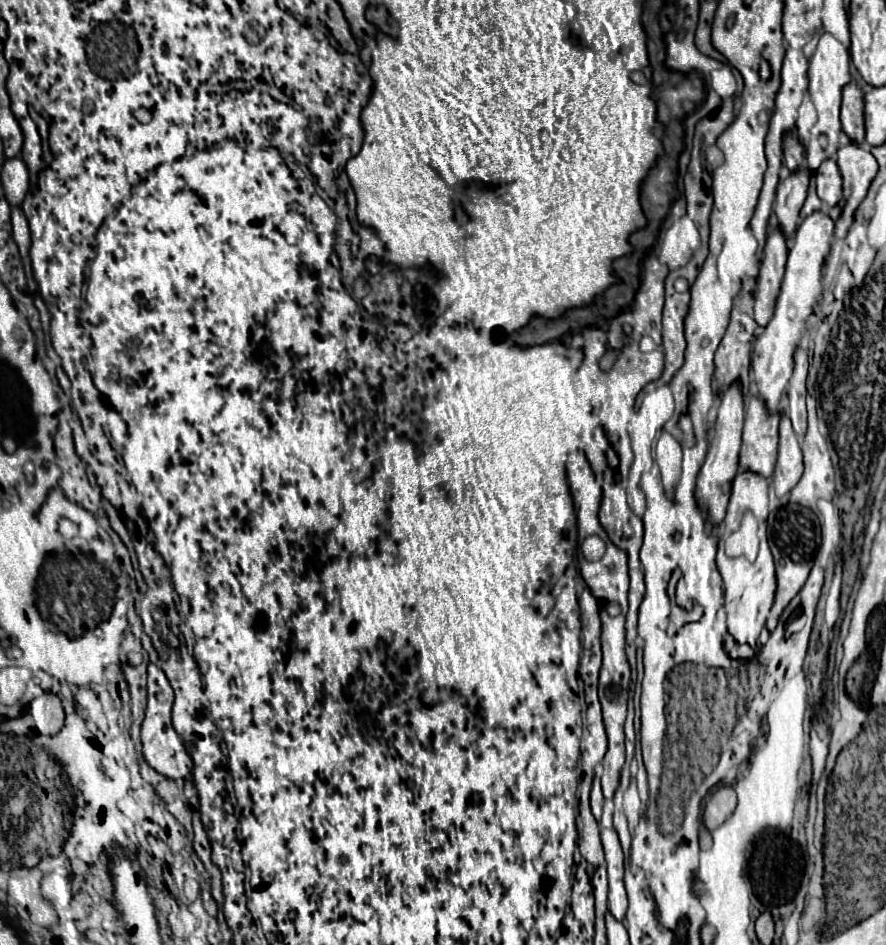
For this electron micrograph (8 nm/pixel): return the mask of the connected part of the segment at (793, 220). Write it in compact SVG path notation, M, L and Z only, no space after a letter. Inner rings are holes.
M798 170L790 178L786 178L778 184L774 212L778 216L780 232L786 238L792 238L794 232L796 232L798 218L800 218L800 208L804 204L806 190L808 190L808 176L810 174L806 170Z

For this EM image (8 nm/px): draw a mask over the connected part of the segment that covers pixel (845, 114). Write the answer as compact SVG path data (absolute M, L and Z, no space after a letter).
M856 80L844 86L842 94L842 130L856 144L864 142L864 92Z

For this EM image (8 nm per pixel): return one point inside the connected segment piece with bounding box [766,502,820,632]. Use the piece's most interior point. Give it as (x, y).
(793, 531)

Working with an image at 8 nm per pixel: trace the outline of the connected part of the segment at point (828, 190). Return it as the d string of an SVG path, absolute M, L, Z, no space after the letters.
M828 158L816 170L816 188L818 196L830 206L836 206L842 198L842 176L834 158Z

